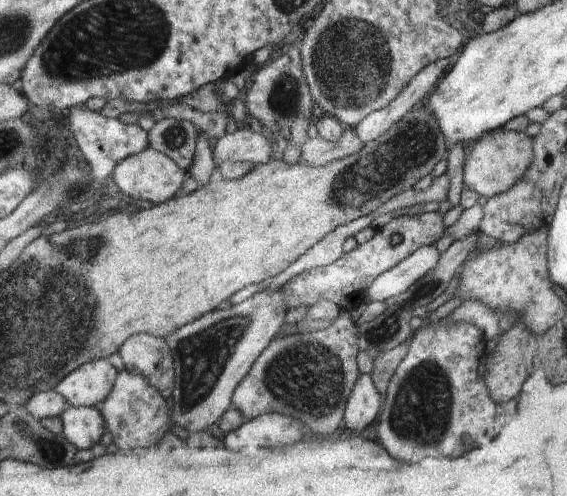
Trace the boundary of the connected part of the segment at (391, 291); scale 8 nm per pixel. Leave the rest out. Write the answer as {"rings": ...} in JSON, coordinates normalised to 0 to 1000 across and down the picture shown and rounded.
{"rings":[[[765,494],[744,496],[705,532],[674,550],[646,585],[644,611],[698,601],[720,585],[730,569],[737,569],[746,556],[751,556],[762,540],[769,540],[776,514]]]}

